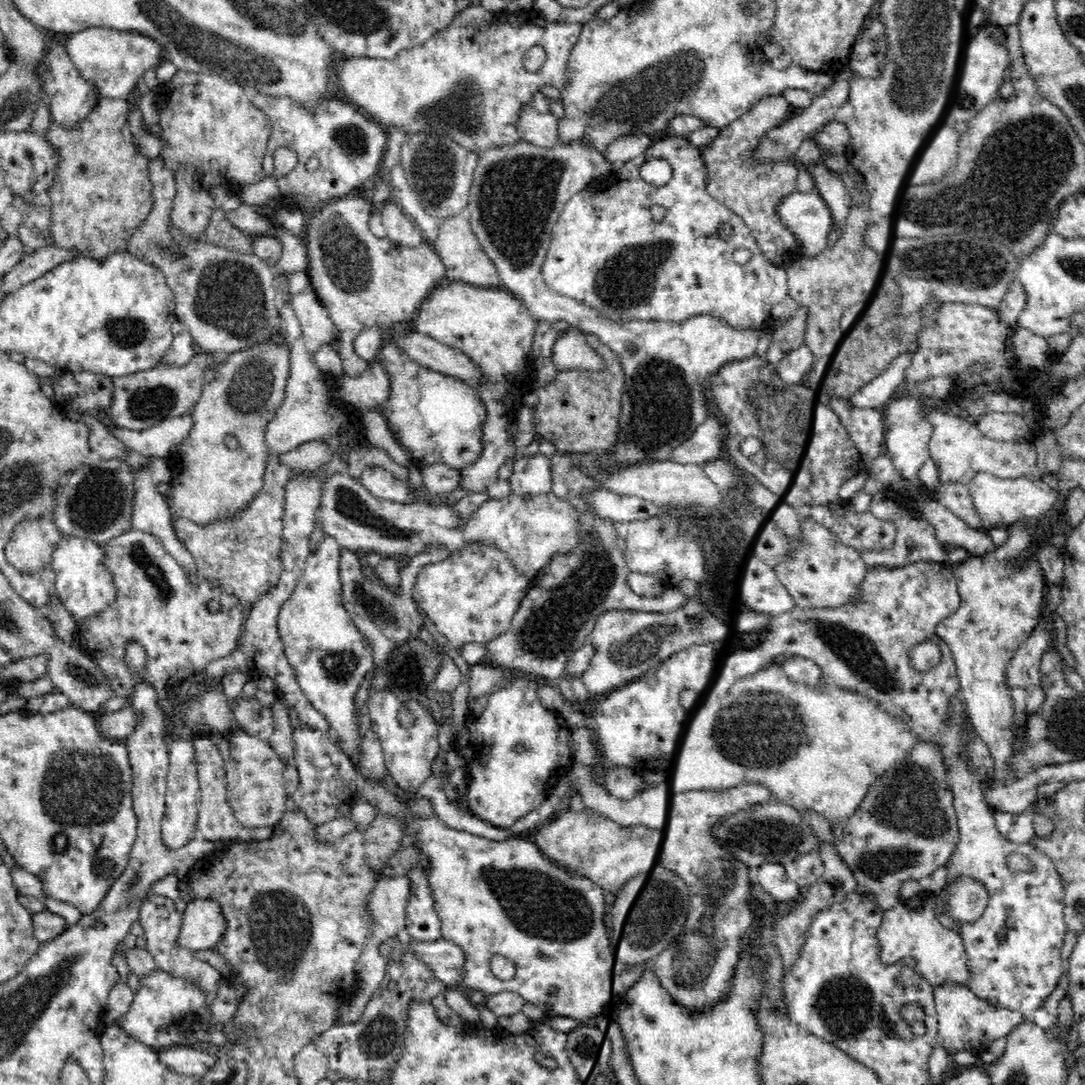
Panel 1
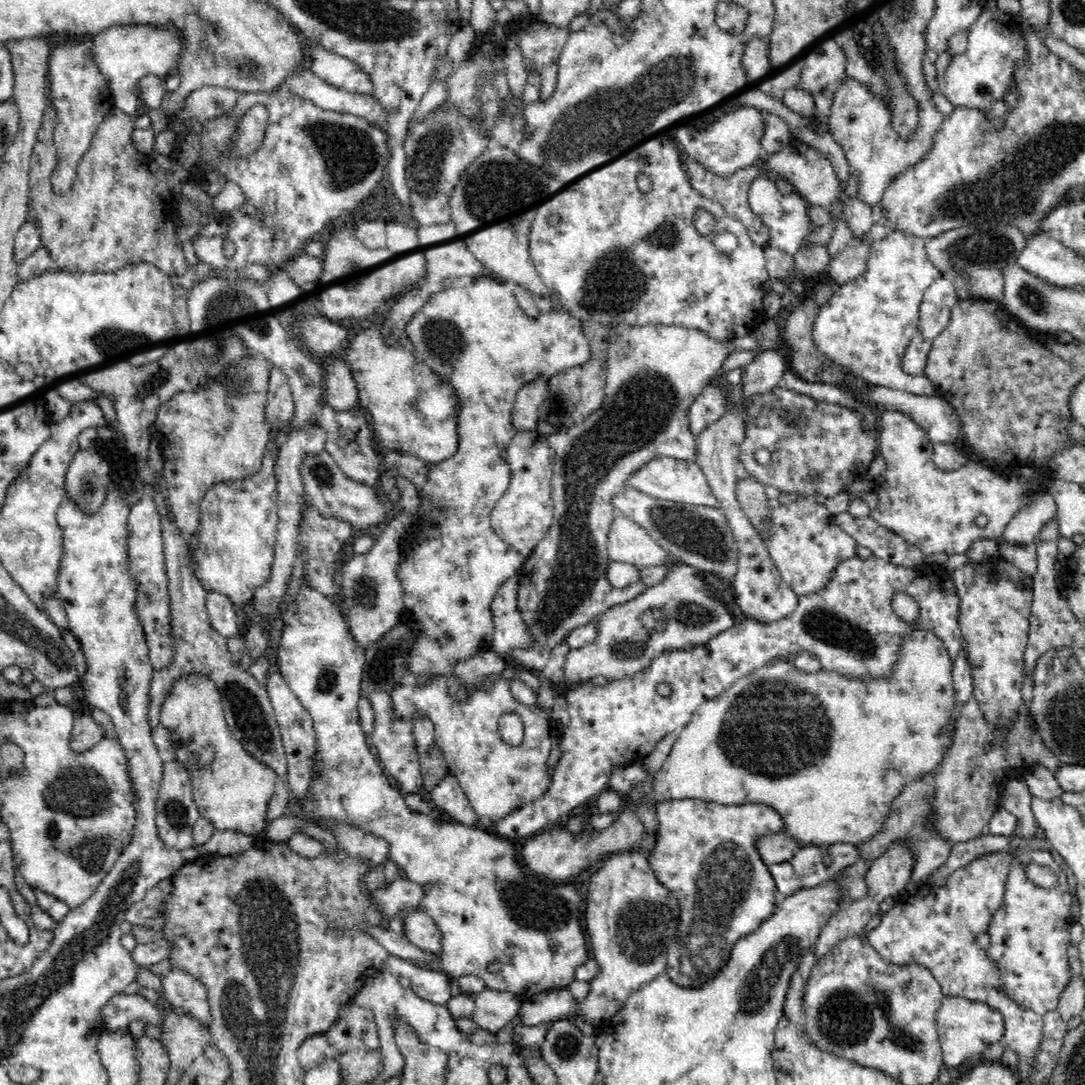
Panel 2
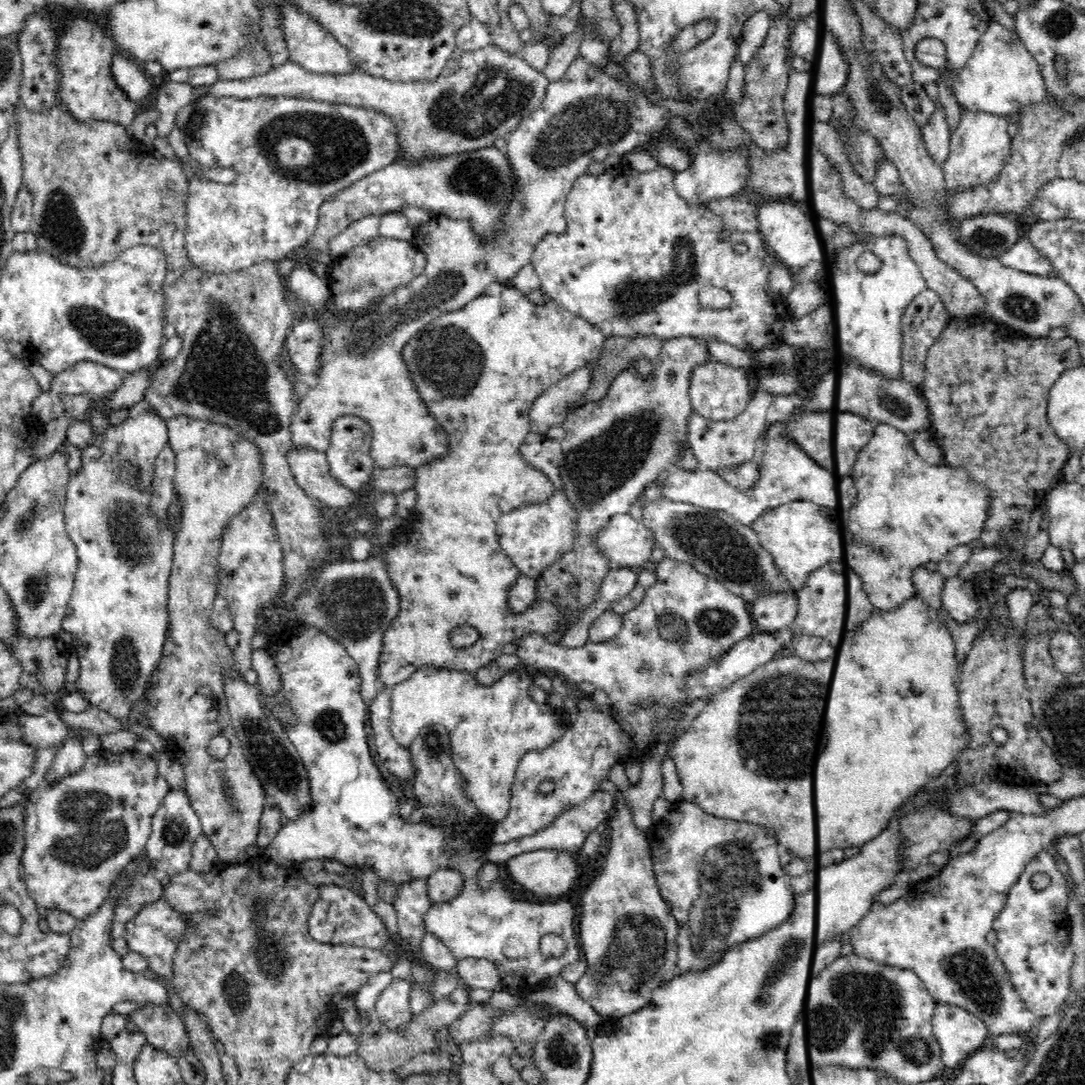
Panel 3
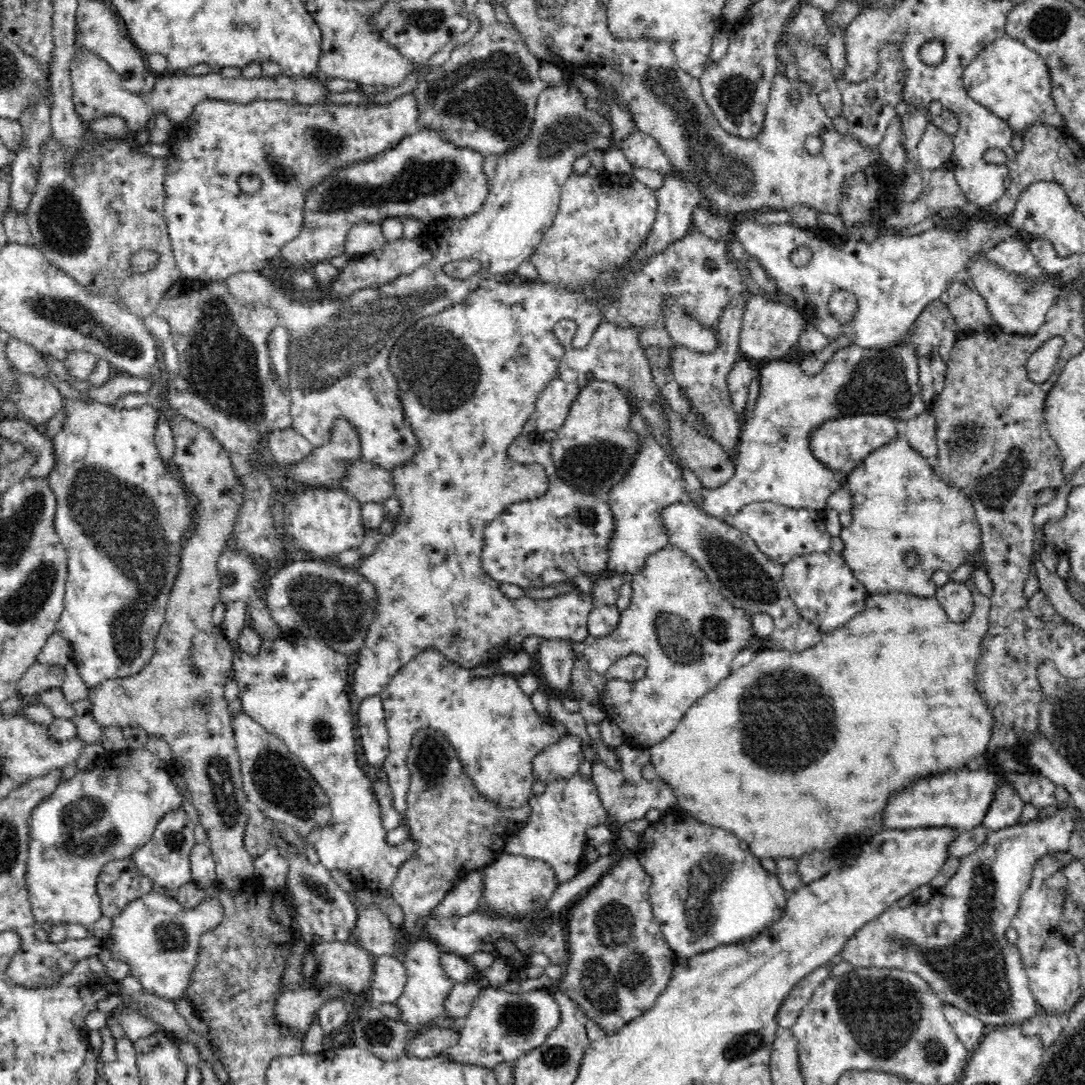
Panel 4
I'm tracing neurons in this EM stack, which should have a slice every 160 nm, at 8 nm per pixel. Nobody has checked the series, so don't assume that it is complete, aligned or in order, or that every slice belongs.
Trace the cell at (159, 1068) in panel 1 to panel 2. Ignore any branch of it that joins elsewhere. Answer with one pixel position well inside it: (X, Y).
(116, 1048)

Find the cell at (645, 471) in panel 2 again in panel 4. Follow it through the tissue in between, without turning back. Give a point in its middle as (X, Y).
(774, 462)

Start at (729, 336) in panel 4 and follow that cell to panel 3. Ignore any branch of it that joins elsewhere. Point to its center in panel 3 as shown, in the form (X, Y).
(720, 392)

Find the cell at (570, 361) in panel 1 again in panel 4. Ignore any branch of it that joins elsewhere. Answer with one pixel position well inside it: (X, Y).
(469, 379)

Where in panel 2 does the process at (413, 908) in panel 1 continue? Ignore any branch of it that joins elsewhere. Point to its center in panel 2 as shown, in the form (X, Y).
(421, 930)

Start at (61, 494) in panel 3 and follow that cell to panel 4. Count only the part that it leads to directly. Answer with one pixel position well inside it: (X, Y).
(26, 568)

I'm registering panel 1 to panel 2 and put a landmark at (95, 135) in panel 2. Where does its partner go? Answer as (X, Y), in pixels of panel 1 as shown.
(92, 126)

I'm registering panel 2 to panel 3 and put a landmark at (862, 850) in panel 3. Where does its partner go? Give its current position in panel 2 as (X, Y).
(872, 849)

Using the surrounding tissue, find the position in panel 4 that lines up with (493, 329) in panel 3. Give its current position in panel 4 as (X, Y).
(489, 329)

